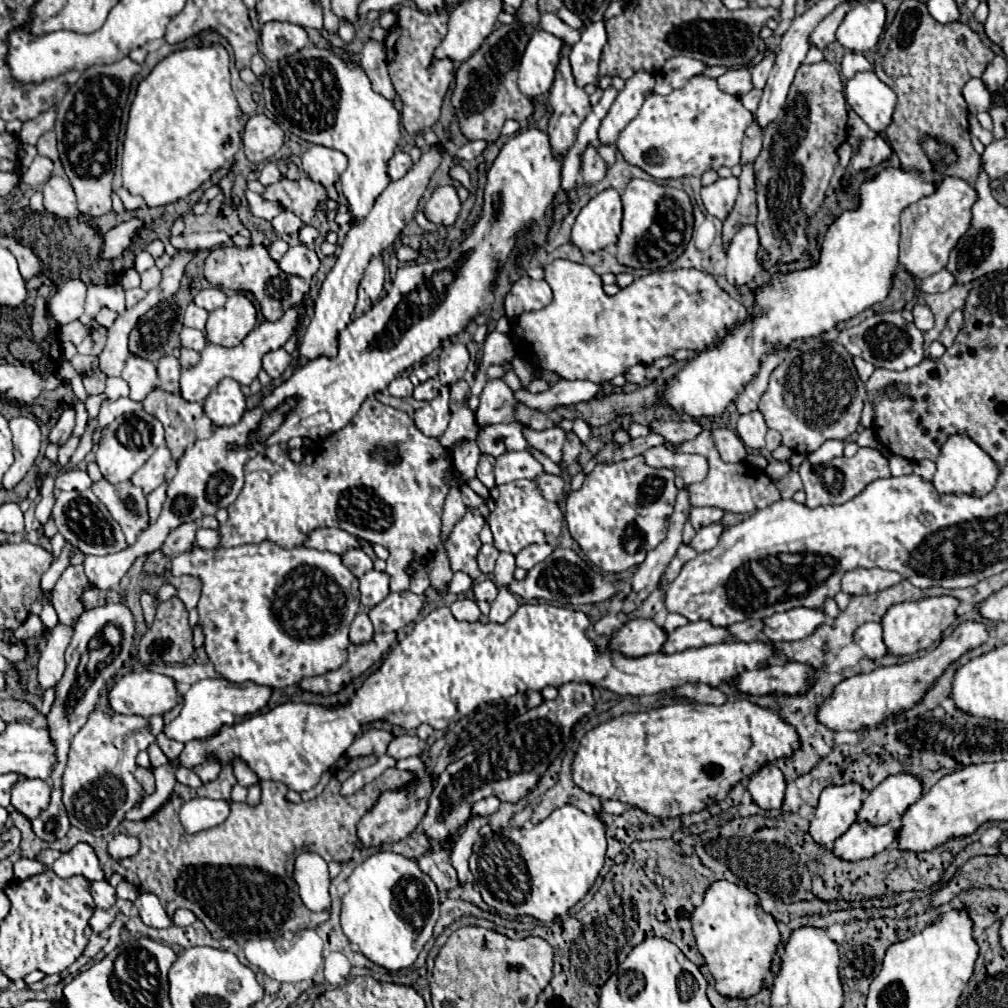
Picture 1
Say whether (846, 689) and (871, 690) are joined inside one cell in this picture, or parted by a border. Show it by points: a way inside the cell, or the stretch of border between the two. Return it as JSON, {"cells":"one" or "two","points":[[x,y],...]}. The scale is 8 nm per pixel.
{"cells":"one","points":[[868,686]]}

